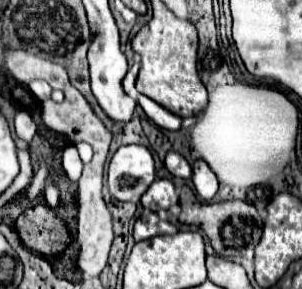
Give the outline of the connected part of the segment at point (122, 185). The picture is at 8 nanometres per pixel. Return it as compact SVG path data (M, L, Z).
M140 144L120 146L108 164L108 190L116 200L138 202L154 178L154 158Z

